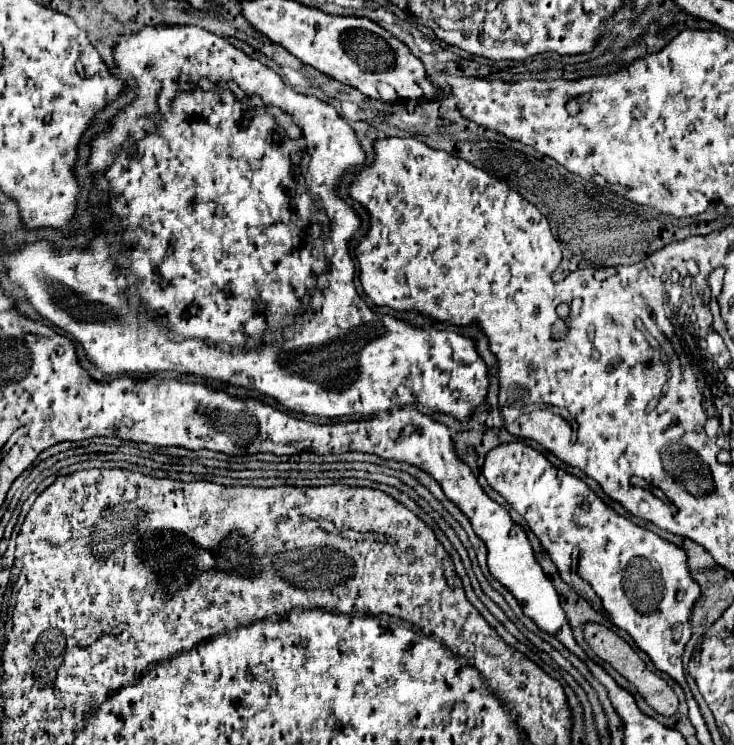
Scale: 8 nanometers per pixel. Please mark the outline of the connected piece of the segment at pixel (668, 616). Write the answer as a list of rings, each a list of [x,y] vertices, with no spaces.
[[[520,441],[494,447],[486,455],[486,461],[482,465],[482,475],[486,477],[488,485],[494,491],[498,491],[506,499],[506,503],[526,519],[530,531],[540,539],[542,547],[546,549],[546,553],[558,567],[562,581],[566,583],[570,575],[572,555],[574,551],[578,551],[576,573],[586,583],[590,583],[590,587],[602,599],[602,607],[608,613],[610,621],[616,627],[624,629],[634,639],[634,643],[650,657],[650,661],[654,663],[658,671],[670,675],[676,683],[686,687],[686,677],[682,669],[682,653],[686,643],[692,637],[692,625],[690,625],[692,605],[700,597],[700,585],[696,585],[696,581],[690,577],[686,553],[674,543],[664,541],[652,531],[612,511],[582,479],[562,469],[556,469],[540,451]]]

